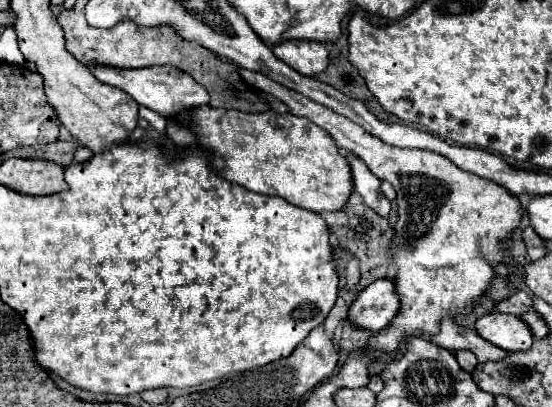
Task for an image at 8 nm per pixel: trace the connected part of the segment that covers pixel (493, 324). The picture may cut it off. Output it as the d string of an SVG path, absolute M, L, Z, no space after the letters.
M489 313L477 321L477 331L489 343L505 351L527 351L533 343L533 333L521 321L521 317L511 313Z

